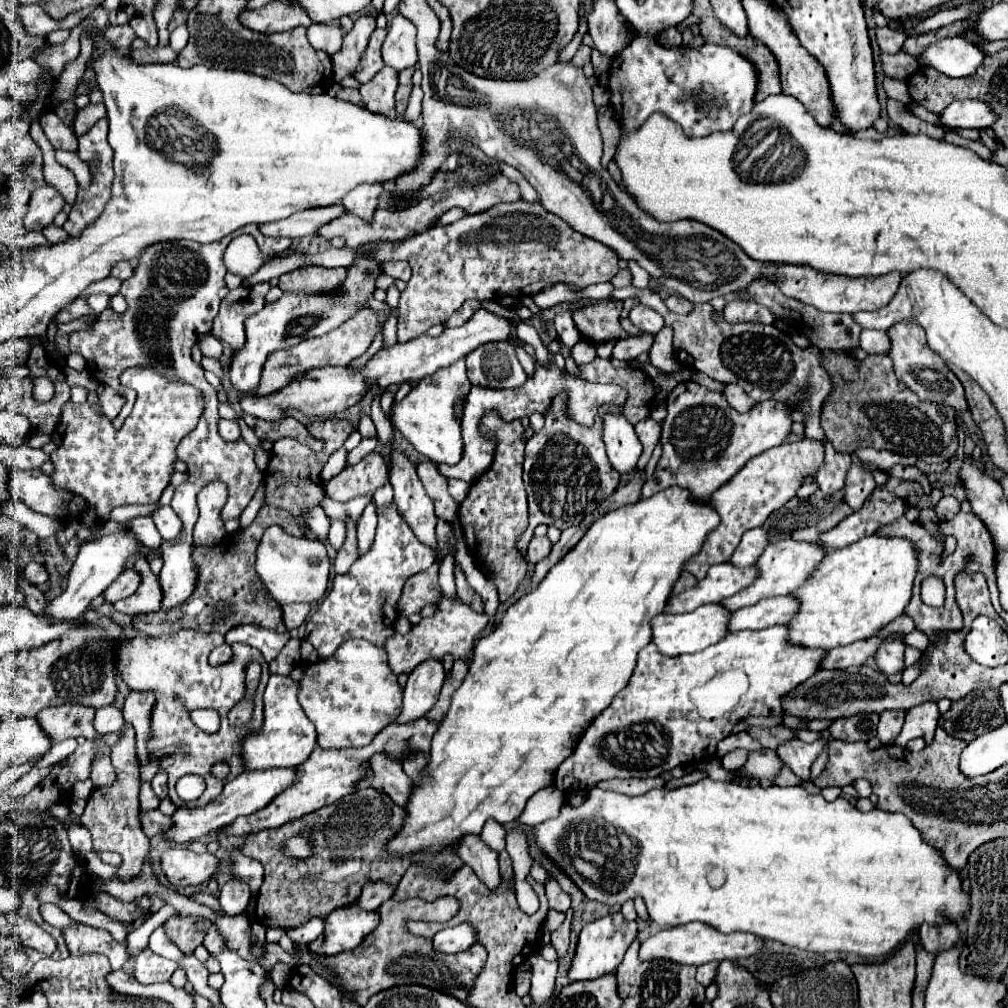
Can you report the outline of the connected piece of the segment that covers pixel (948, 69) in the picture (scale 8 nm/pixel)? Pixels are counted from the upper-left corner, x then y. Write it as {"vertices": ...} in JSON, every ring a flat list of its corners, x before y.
{"vertices":[[962,36,944,38,936,44,930,44,918,56,918,60,924,66,936,68,938,72,952,78,970,76,984,62,984,58,986,58,986,52,970,38,962,38]]}

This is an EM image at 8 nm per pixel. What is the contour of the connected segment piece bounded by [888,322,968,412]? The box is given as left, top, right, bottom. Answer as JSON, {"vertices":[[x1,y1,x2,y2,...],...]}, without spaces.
{"vertices":[[912,322,894,324,888,330,888,336,890,336,890,342,892,342,892,348,890,348,888,356,894,362,894,372,896,372,898,380,902,380,920,400,950,406,956,412,968,412,964,386,956,378,956,374,950,372,948,364,944,360,940,360,940,356,936,356,936,352,932,352,928,348,924,330,918,324,912,324]]}

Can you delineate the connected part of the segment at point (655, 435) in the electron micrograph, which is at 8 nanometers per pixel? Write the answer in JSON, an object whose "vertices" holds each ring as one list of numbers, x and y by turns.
{"vertices":[[652,418,640,420,640,422,636,424,636,434,638,434,638,438,640,438,642,446,644,446,644,452,642,452,640,460,638,460,638,470,642,470,642,468,648,464,648,460,650,460,650,456,652,456,652,450,654,450,654,446,656,446,658,440,660,440,660,424,654,422]]}

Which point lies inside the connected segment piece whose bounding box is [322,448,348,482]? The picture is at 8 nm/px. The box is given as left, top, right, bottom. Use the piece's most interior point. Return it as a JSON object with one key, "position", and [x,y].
{"position":[336,462]}

